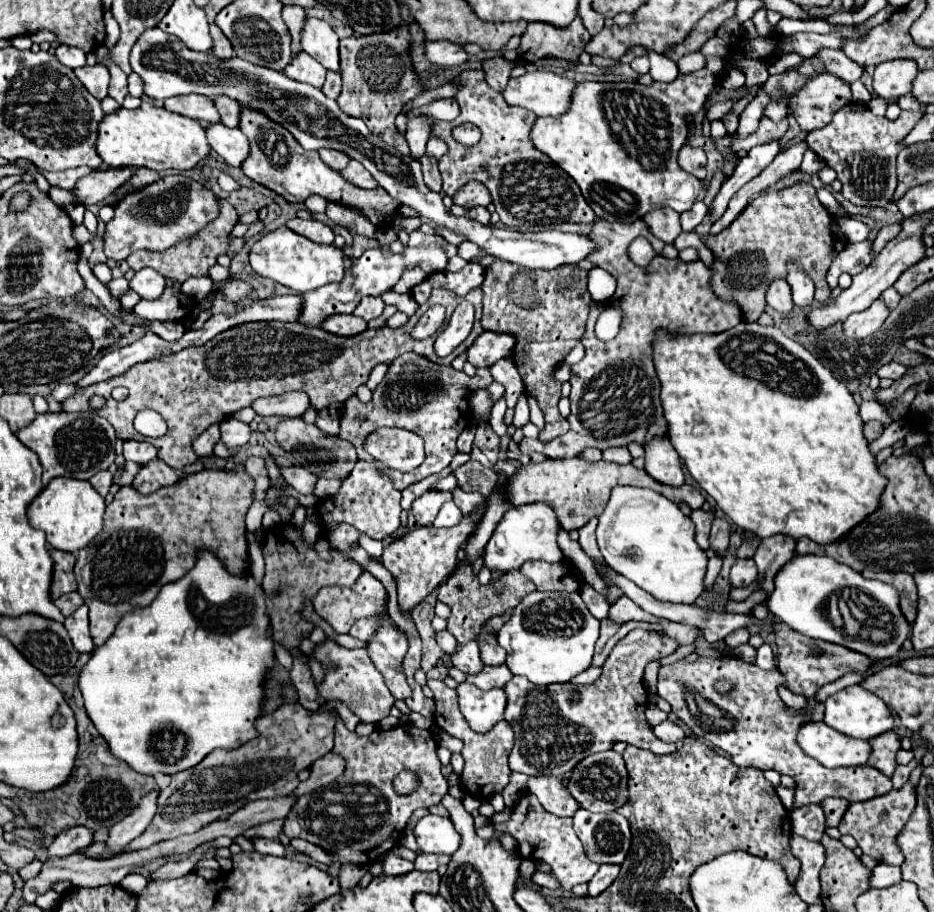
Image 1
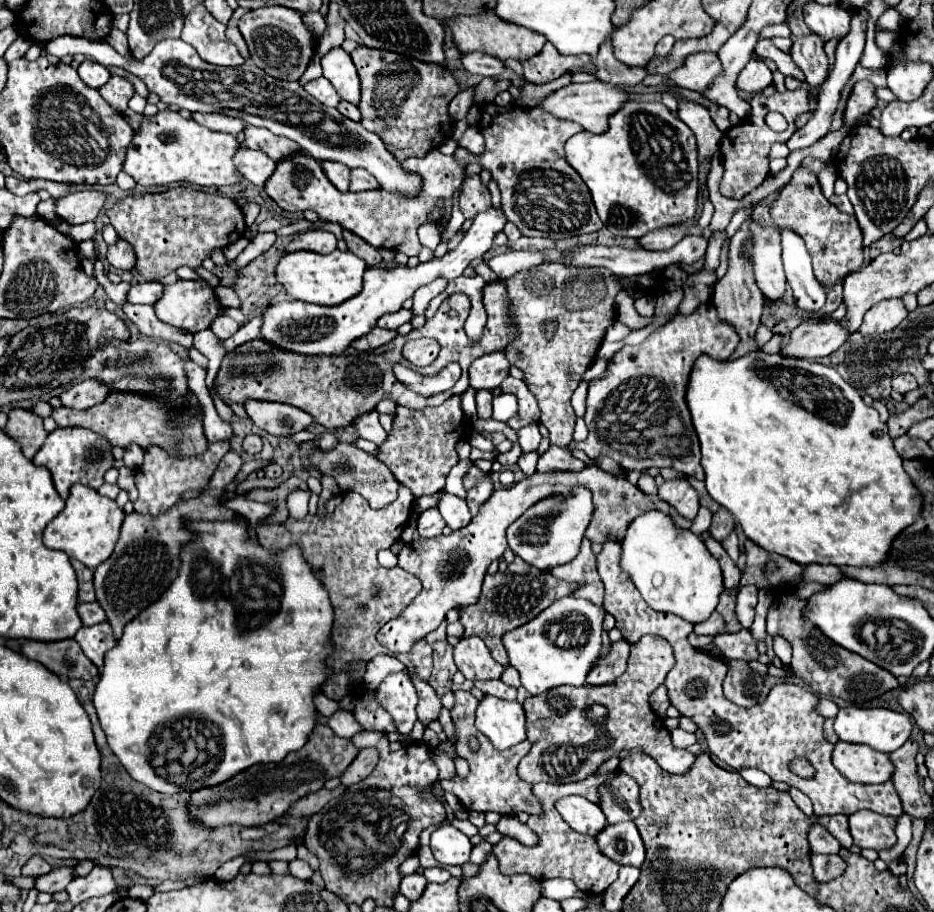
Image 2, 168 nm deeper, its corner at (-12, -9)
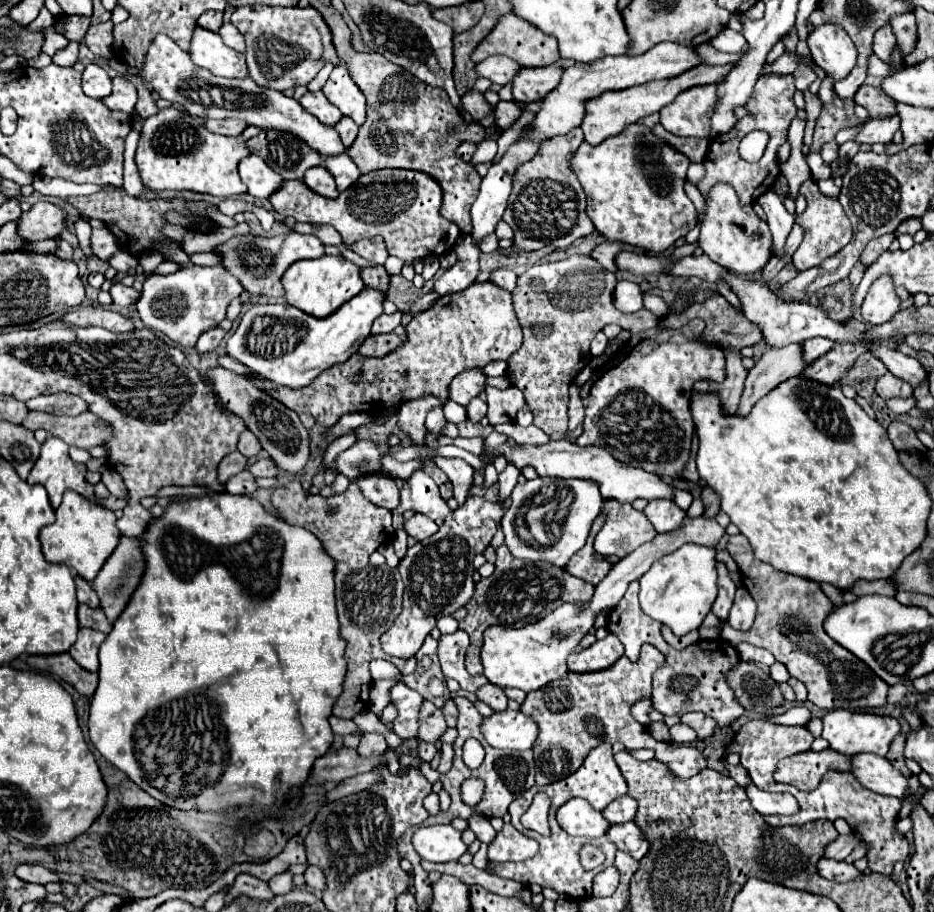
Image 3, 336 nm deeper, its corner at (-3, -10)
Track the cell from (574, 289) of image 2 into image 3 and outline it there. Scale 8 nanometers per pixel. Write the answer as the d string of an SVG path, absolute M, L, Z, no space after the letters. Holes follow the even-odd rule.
M573 255L557 263L541 263L529 267L525 273L517 277L517 287L513 289L513 307L519 317L519 325L523 329L523 345L507 359L507 379L511 385L519 387L525 395L525 401L533 413L533 425L543 429L547 435L567 431L567 389L573 379L583 371L591 361L591 339L609 323L619 323L631 333L639 333L659 325L659 319L641 309L637 313L623 313L613 305L613 289L617 277L615 273L601 267L589 255Z

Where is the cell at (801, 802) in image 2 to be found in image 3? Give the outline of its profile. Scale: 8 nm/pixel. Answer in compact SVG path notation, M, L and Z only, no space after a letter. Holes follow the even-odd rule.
M753 783L747 787L747 797L751 805L763 815L795 815L801 811L797 799L791 793L769 793L757 789Z

